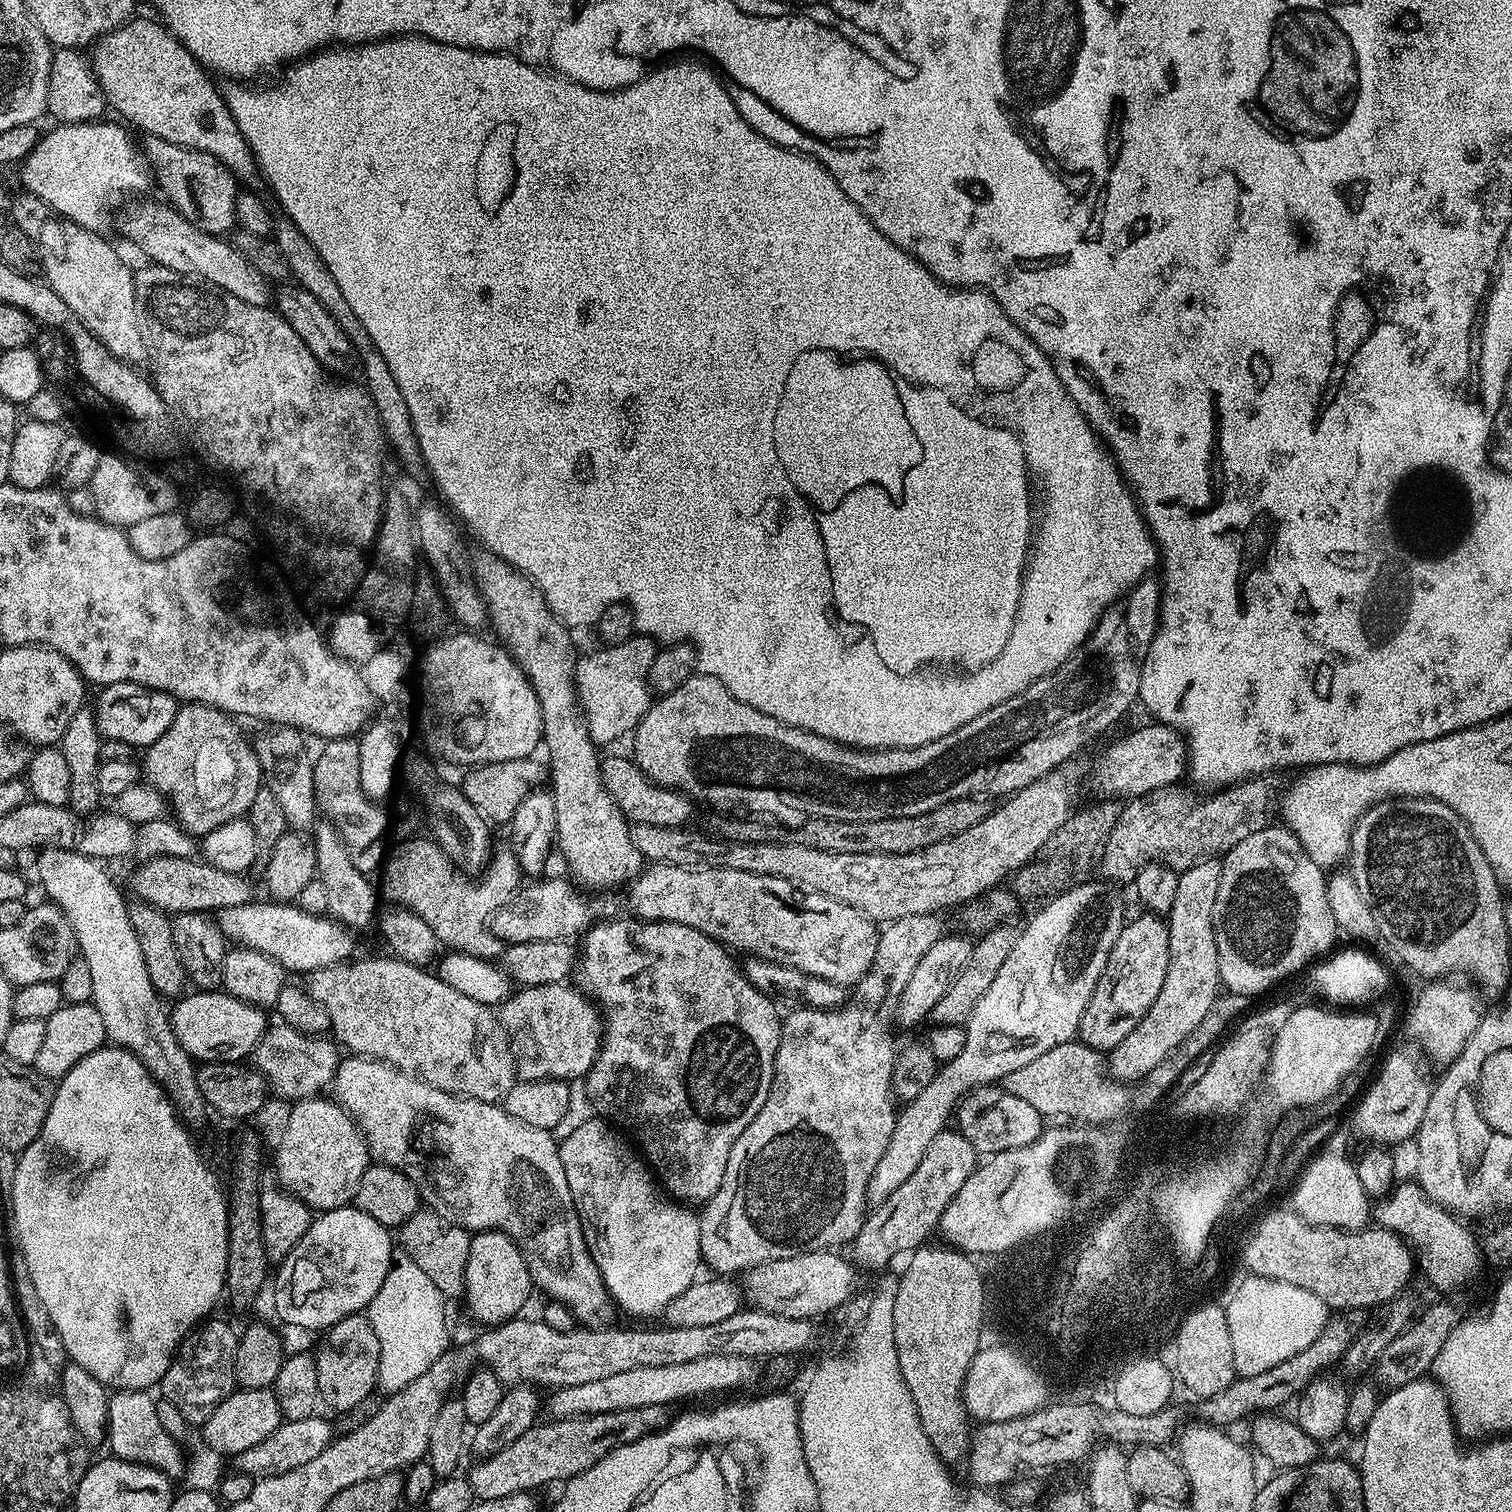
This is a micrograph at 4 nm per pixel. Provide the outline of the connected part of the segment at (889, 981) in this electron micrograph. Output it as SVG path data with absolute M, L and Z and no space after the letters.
M910 914L910 918L898 918L889 920L879 929L876 941L876 953L874 962L868 973L855 985L856 997L838 1008L802 1008L792 1010L789 1016L783 1017L780 1026L780 1045L774 1058L774 1078L770 1086L770 1094L766 1102L762 1102L762 1110L754 1114L754 1122L738 1134L738 1142L730 1150L730 1158L726 1162L726 1174L722 1174L722 1186L703 1205L699 1213L700 1218L700 1258L705 1265L713 1268L713 1273L724 1278L732 1278L737 1274L743 1274L749 1268L756 1268L766 1262L774 1262L782 1258L794 1258L798 1254L810 1254L825 1250L836 1250L847 1242L855 1241L856 1235L864 1225L868 1202L868 1183L874 1174L874 1166L878 1166L878 1158L886 1154L886 1146L890 1142L890 1134L894 1134L894 1126L898 1115L897 1109L892 1109L894 1093L892 1090L892 1075L896 1069L896 1057L898 1047L892 1041L892 1032L880 1021L880 1008L889 1007L890 1002L895 1001L898 993L906 990L906 982L910 982L910 974L918 967L918 962L926 955L926 950L938 942L938 938L946 935L946 928L940 921L941 917L936 914Z

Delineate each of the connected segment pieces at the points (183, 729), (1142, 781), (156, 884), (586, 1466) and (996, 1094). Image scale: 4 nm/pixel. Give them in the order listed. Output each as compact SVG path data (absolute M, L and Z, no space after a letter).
M184 702L177 707L174 722L170 722L170 730L166 730L166 734L162 734L158 742L143 749L143 779L150 787L157 788L164 795L171 811L176 811L176 823L191 836L203 838L210 830L222 826L222 822L247 817L250 802L254 802L262 786L262 773L256 751L253 750L249 737L244 737L236 724L239 723L233 717L214 706Z
M1147 722L1125 740L1109 746L1096 760L1096 792L1100 798L1135 798L1159 788L1181 783L1186 772L1188 750L1183 736L1159 722Z
M153 856L140 862L132 872L132 892L137 901L160 908L169 914L207 912L219 914L226 906L242 906L254 899L247 875L218 870L200 858Z
M638 1406L634 1410L618 1410L610 1414L575 1416L569 1420L549 1419L548 1424L533 1424L522 1438L510 1442L506 1450L498 1450L493 1456L477 1459L476 1465L466 1472L466 1479L476 1500L506 1498L506 1494L532 1492L543 1484L555 1480L567 1482L572 1477L590 1470L610 1450L638 1442L652 1432L659 1432L667 1426L670 1419L669 1409L665 1406Z
M981 1086L973 1088L957 1104L954 1124L978 1154L991 1154L1018 1150L1018 1146L1030 1146L1030 1142L1034 1142L1044 1133L1046 1120L1038 1114L1038 1110L1034 1110L1034 1106L1030 1106L1030 1102L1025 1102L1022 1098L1014 1098L1014 1094L1007 1092L1003 1086Z

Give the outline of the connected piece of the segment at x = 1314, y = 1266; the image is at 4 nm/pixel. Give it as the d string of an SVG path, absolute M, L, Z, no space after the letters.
M1295 1211L1272 1212L1264 1216L1256 1224L1256 1229L1248 1236L1244 1249L1240 1252L1240 1260L1253 1276L1266 1280L1286 1282L1290 1286L1298 1286L1322 1298L1329 1309L1336 1308L1374 1308L1388 1304L1409 1286L1408 1279L1414 1272L1413 1249L1400 1236L1387 1232L1378 1226L1368 1226L1363 1230L1345 1230L1342 1228L1320 1228L1316 1224L1308 1224L1297 1216Z

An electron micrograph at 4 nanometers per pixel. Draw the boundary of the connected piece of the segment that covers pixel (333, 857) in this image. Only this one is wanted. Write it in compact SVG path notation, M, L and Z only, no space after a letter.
M327 818L317 819L316 827L311 829L310 839L316 846L316 874L319 880L322 882L323 888L326 889L328 907L328 915L332 919L338 921L339 924L343 924L345 928L349 930L357 930L356 928L368 928L373 927L374 921L378 916L378 907L376 908L376 896L378 900L378 892L372 884L369 877L362 870L358 870L358 866L354 866L354 863L350 860L350 854L347 852L347 846L340 839L340 829Z

